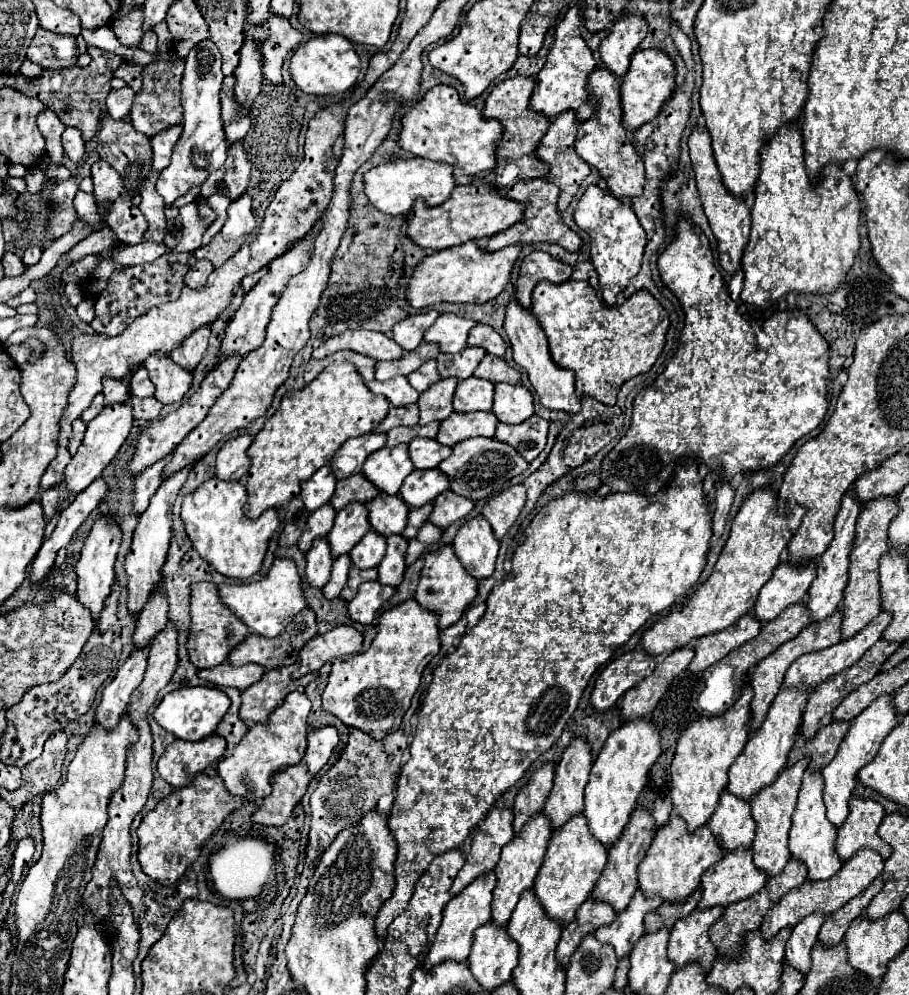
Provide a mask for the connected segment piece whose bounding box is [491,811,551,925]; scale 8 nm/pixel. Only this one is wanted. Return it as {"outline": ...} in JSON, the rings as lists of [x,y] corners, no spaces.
{"outline":[[[539,811],[539,813],[535,813],[535,817],[531,817],[531,821],[525,825],[525,829],[521,829],[521,833],[515,833],[515,837],[503,847],[501,859],[495,867],[497,885],[493,889],[493,905],[491,905],[495,925],[505,925],[509,921],[521,893],[525,889],[533,887],[535,877],[541,867],[541,861],[545,857],[549,837],[551,837],[551,821],[547,821],[547,817]]]}

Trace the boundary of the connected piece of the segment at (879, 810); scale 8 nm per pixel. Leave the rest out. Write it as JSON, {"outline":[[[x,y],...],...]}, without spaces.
{"outline":[[[851,797],[849,801],[849,817],[843,827],[837,827],[837,853],[843,861],[847,861],[855,851],[869,847],[881,853],[883,859],[889,859],[893,849],[877,835],[877,827],[883,819],[885,811],[879,801]]]}

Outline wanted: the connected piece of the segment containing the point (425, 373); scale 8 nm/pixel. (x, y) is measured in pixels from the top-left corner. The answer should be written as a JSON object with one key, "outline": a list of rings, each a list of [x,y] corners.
{"outline":[[[431,359],[427,363],[423,363],[417,371],[413,371],[411,375],[407,375],[409,383],[413,389],[417,389],[419,393],[423,393],[425,389],[429,389],[433,383],[437,383],[441,377],[437,373],[437,361]]]}

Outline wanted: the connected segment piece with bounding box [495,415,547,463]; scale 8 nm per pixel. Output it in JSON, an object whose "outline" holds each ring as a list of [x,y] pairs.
{"outline":[[[533,415],[519,425],[505,425],[499,423],[495,431],[495,439],[501,443],[511,445],[525,457],[525,461],[533,461],[545,447],[547,441],[547,421]]]}

